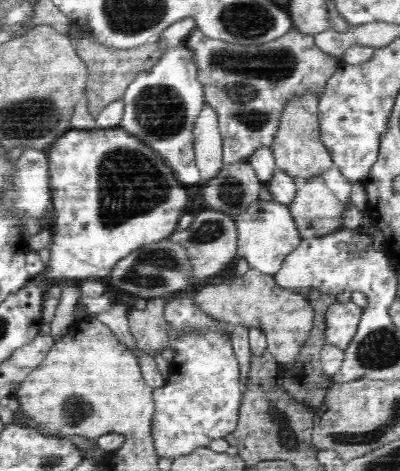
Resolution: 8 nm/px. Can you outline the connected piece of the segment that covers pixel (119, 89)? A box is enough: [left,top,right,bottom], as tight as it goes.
[76,36,167,118]

